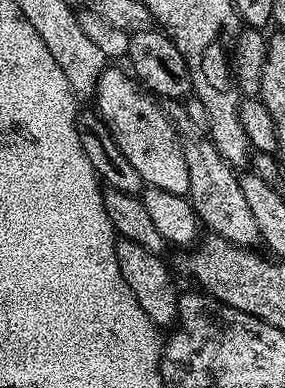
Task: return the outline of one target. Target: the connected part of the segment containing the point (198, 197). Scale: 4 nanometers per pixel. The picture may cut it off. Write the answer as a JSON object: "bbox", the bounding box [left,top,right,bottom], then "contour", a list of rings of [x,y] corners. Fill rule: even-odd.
{"bbox":[160,97,260,246],"contour":[[[164,97],[160,104],[182,144],[184,163],[188,163],[188,200],[198,212],[199,222],[205,228],[207,225],[211,234],[228,239],[233,245],[257,246],[260,238],[256,218],[244,199],[239,174],[227,165],[220,151],[216,151],[216,147],[210,142],[209,136],[192,123],[182,101]]]}

